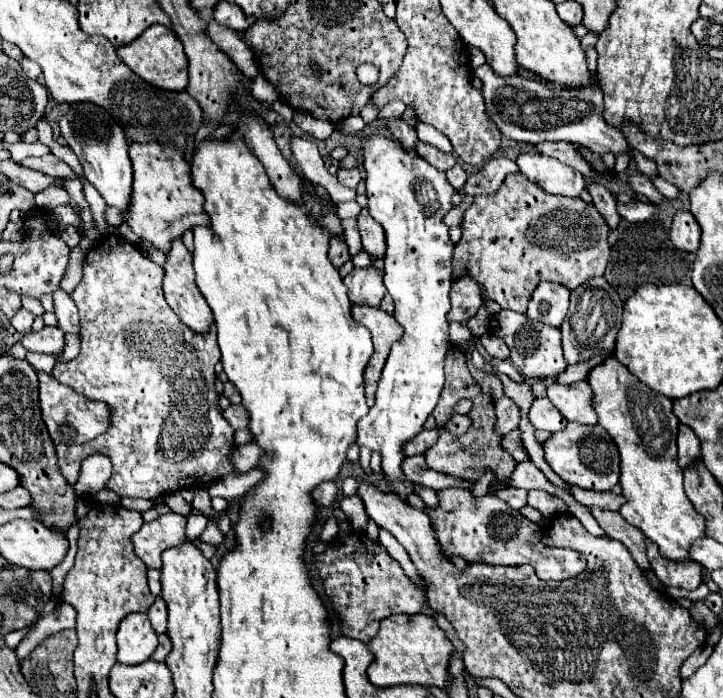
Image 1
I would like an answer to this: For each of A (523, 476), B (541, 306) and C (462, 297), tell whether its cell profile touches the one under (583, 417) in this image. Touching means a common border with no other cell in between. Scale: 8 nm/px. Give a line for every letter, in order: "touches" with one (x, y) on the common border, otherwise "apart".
A: apart
B: apart
C: apart

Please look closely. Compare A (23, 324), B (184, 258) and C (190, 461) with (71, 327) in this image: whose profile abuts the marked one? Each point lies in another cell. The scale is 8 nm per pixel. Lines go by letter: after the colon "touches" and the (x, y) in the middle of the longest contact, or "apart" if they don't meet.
A: apart
B: apart
C: touches (77, 312)

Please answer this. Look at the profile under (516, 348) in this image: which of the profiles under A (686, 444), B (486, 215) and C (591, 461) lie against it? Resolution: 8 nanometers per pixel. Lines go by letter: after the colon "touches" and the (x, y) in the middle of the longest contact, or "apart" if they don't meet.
A: apart
B: touches (513, 310)
C: apart

